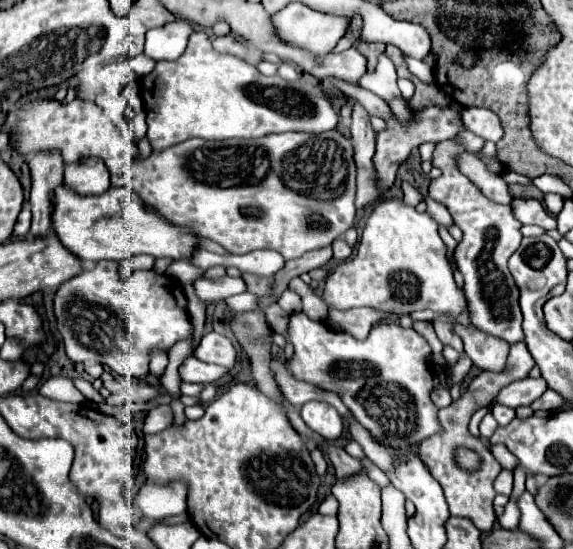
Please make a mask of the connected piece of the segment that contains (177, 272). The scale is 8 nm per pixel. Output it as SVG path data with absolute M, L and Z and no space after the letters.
M172 263L166 273L170 273L176 279L180 279L180 283L194 283L206 271L200 269L200 267L196 267L196 265L192 265L192 263Z

